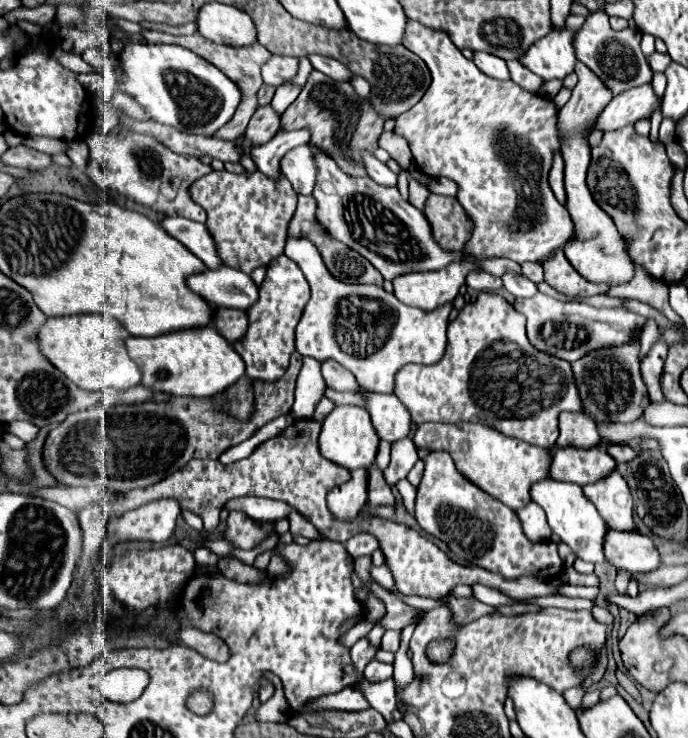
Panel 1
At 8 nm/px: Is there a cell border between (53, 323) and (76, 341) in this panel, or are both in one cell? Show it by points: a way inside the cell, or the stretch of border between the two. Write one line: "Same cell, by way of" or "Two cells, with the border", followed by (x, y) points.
Same cell, by way of (63, 333)

